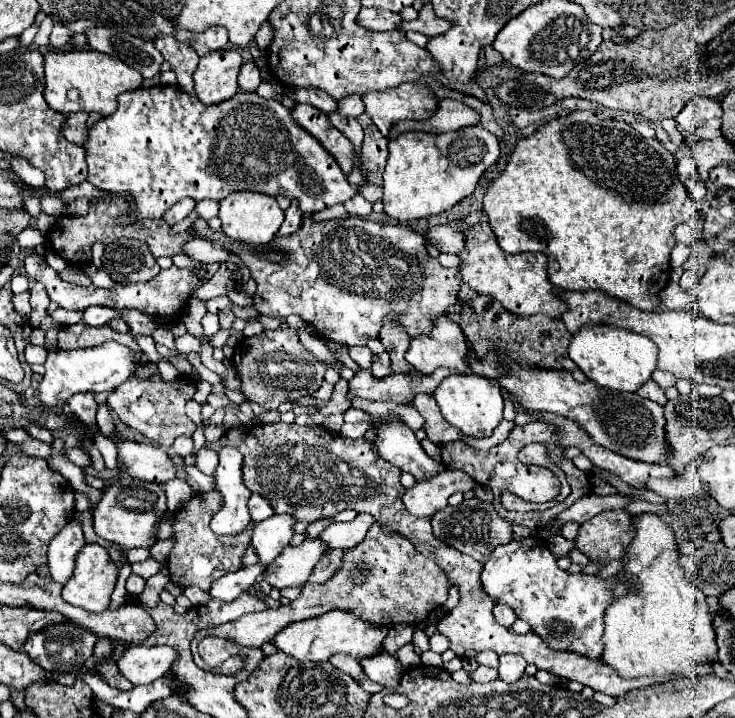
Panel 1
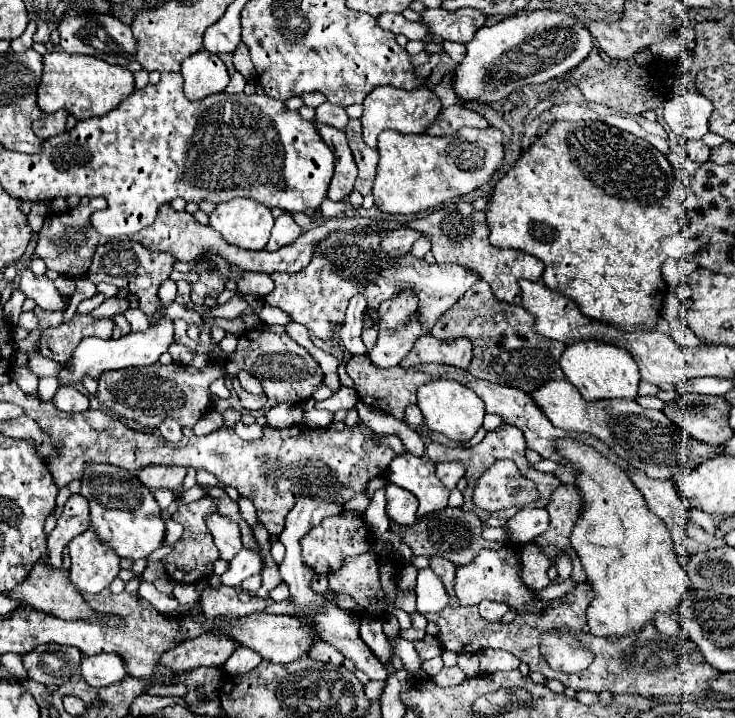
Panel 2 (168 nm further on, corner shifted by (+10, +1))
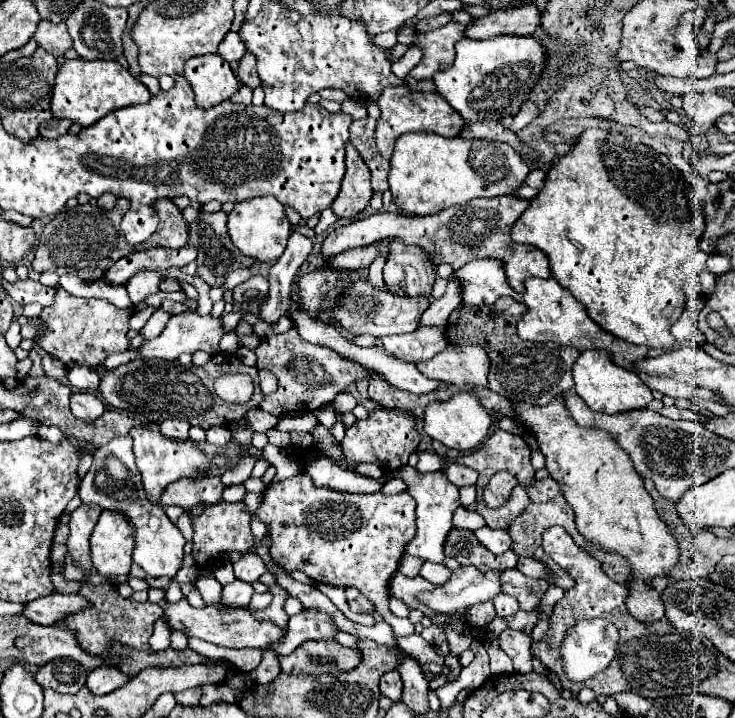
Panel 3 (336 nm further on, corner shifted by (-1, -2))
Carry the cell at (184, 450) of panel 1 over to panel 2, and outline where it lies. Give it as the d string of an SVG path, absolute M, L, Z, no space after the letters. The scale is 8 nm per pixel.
M165 419L165 423L161 423L161 427L157 427L157 431L159 431L167 441L173 441L173 443L181 441L181 437L183 437L181 425L179 425L177 421L173 421L173 419Z

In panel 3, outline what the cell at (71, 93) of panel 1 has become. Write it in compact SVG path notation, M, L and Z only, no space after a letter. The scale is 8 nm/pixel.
M76 58L76 60L66 60L58 68L50 110L56 118L70 118L72 122L78 122L86 128L104 118L112 110L126 108L132 104L142 104L148 100L150 100L148 88L118 62Z

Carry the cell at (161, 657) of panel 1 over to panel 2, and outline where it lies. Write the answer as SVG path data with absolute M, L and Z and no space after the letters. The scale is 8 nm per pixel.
M93 655L81 659L81 677L91 687L107 687L125 677L125 663L119 655Z

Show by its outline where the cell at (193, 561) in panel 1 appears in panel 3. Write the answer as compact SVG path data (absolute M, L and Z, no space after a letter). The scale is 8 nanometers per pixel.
M224 500L208 506L200 516L192 516L192 512L186 512L192 518L194 528L194 562L196 566L204 566L212 560L224 558L228 552L246 552L254 546L254 538L250 532L250 514L246 512L246 506L242 502L228 504Z

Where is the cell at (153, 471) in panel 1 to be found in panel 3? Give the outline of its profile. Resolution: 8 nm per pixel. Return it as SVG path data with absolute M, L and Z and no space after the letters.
M204 476L204 478L180 478L172 482L164 492L160 502L164 506L176 504L180 508L194 508L200 502L216 504L220 500L220 494L224 490L224 484L216 476Z

